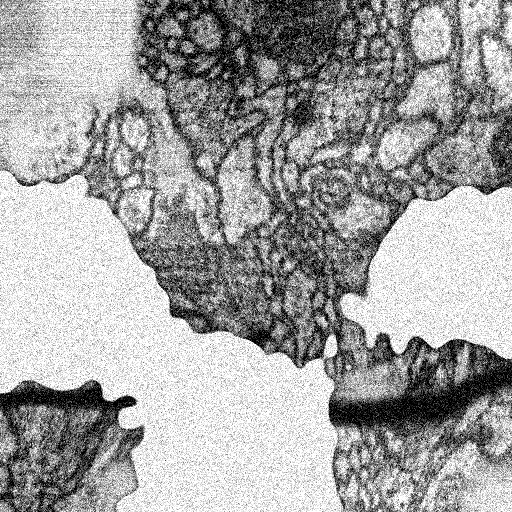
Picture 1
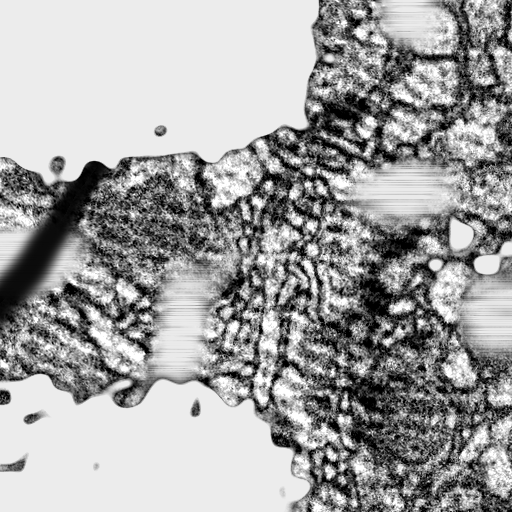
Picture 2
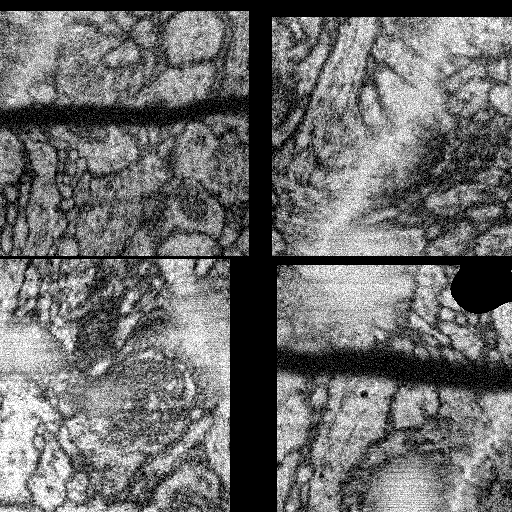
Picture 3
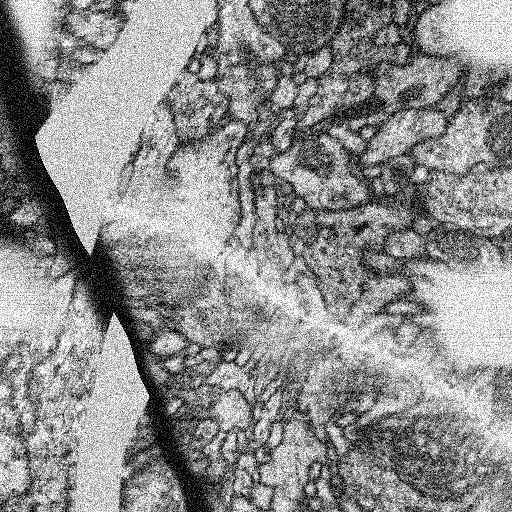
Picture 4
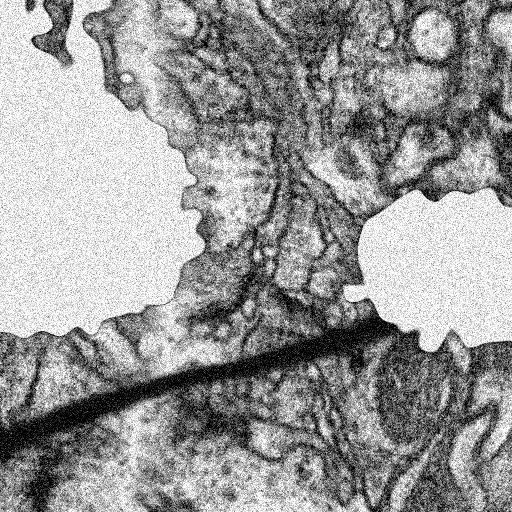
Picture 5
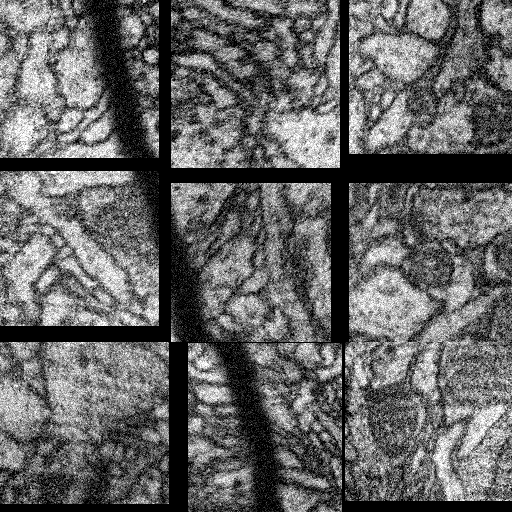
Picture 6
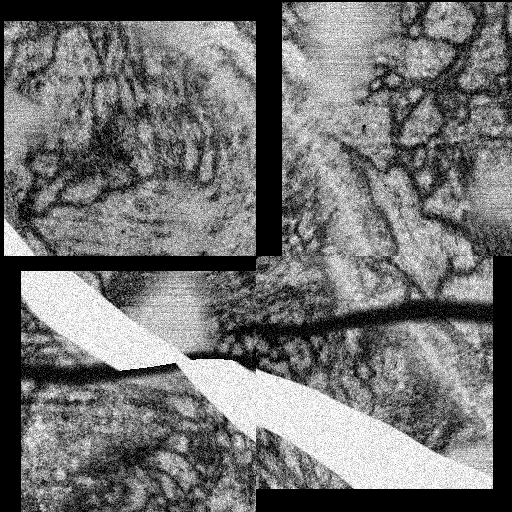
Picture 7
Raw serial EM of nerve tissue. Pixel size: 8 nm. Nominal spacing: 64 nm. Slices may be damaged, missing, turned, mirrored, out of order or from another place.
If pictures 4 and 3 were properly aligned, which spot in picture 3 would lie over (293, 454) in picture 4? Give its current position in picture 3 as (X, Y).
(20, 413)

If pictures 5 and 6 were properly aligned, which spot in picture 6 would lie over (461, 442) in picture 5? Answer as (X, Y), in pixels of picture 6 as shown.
(443, 443)

